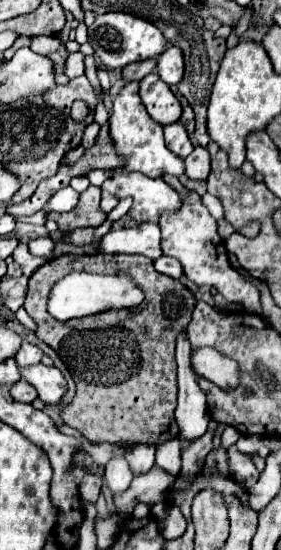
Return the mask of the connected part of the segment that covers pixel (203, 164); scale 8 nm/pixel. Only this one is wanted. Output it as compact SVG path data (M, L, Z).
M195 146L195 150L185 158L185 170L187 176L193 180L205 180L209 176L211 164L209 164L209 154L203 146Z

